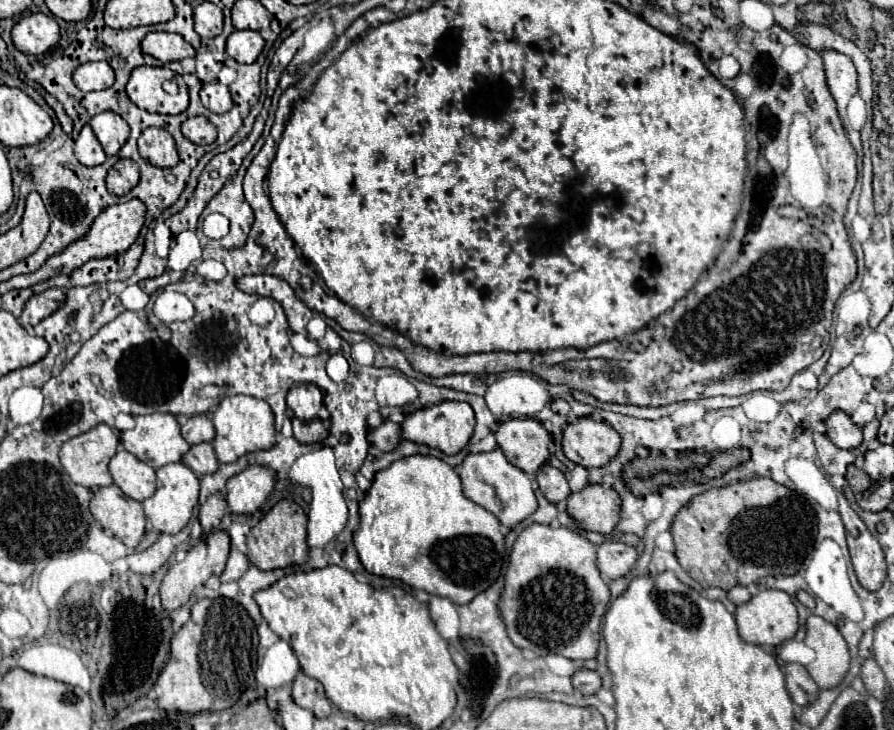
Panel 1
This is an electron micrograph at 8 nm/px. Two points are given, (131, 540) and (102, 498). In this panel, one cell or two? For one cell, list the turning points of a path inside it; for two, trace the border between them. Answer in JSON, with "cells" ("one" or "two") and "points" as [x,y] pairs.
{"cells":"one","points":[[126,508]]}

